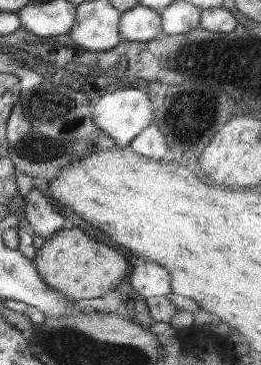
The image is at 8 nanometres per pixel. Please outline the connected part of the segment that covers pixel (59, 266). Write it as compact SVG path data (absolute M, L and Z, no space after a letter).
M68 225L56 230L49 238L44 239L41 247L34 252L33 263L37 274L51 290L62 294L67 300L73 301L80 298L99 298L105 296L109 291L115 291L129 266L121 249L98 243L95 241L95 236L86 235L79 227Z

